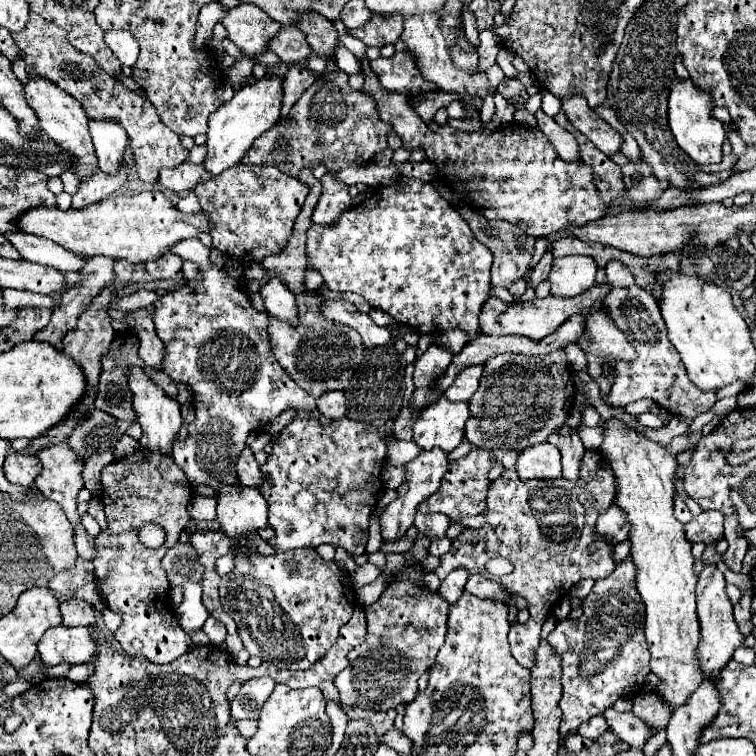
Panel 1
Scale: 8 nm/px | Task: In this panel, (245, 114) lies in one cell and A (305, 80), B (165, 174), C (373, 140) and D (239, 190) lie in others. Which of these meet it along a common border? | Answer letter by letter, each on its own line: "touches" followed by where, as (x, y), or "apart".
A: touches (281, 100)
B: touches (206, 170)
C: touches (257, 138)
D: touches (226, 169)

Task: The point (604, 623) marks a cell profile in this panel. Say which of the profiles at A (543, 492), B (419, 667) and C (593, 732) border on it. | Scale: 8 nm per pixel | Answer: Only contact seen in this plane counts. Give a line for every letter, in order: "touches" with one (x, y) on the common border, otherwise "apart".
A: touches (608, 575)
B: apart
C: touches (586, 721)

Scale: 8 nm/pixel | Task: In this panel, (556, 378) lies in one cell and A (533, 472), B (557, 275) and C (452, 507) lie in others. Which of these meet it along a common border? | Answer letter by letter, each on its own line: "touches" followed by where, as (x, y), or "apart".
A: touches (533, 444)
B: apart
C: touches (483, 447)

